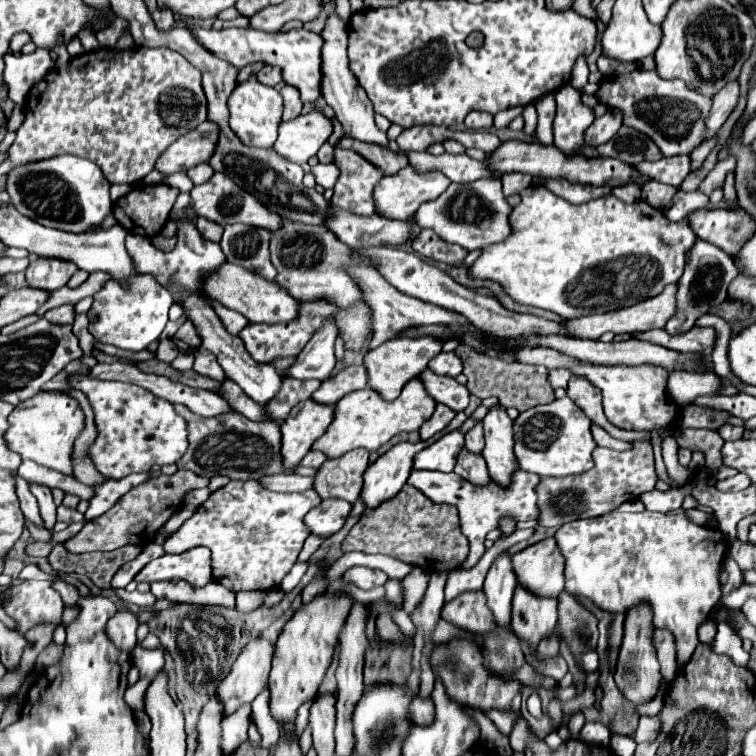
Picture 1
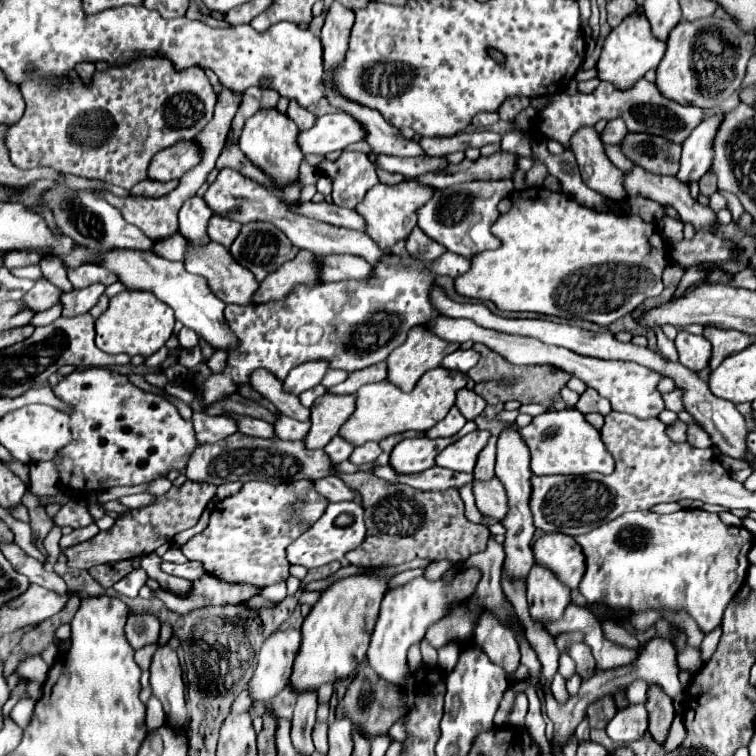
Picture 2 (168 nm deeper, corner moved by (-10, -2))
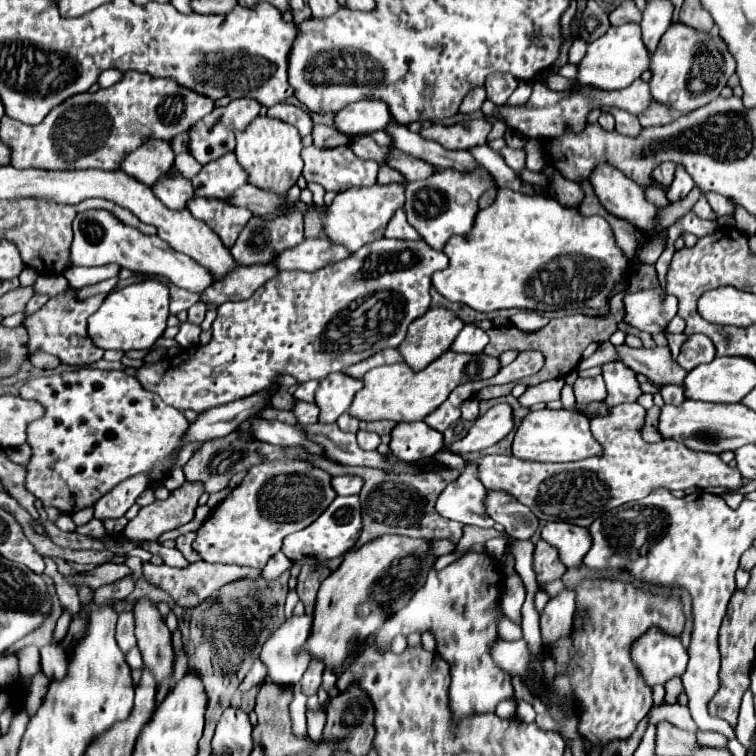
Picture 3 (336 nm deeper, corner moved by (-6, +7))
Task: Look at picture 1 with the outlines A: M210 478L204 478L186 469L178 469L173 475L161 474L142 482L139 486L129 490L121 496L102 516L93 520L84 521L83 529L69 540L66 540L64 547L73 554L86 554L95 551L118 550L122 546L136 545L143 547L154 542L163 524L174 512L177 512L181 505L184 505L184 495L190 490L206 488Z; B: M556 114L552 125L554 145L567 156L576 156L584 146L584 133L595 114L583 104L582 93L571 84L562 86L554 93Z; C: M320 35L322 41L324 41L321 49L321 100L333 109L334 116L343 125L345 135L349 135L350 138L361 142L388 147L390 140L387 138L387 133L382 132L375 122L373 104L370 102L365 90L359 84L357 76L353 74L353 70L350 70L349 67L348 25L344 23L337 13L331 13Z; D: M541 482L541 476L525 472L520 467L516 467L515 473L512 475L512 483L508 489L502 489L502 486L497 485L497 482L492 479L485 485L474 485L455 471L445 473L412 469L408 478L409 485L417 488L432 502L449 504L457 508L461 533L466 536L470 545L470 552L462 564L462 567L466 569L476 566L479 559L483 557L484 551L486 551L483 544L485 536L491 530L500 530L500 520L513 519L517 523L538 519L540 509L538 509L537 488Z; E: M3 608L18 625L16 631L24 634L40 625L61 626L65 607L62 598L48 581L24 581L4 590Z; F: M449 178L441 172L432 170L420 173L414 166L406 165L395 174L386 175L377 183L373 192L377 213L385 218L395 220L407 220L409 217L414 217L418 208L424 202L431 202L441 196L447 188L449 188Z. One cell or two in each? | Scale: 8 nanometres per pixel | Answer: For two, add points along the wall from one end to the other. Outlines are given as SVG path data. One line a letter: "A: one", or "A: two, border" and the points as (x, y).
A: one
B: one
C: one
D: one
E: one
F: one

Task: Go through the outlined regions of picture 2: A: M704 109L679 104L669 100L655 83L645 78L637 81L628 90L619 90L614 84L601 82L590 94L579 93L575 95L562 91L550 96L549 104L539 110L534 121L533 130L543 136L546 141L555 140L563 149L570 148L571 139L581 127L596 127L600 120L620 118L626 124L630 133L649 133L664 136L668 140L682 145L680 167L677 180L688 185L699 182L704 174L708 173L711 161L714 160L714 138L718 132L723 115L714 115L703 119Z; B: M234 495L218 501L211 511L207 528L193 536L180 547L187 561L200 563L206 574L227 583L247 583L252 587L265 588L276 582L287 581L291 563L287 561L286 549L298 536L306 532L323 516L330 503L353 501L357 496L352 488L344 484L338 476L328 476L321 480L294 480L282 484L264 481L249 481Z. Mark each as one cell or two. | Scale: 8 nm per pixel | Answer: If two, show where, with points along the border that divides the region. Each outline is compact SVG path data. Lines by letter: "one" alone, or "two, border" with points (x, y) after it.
A: two, border (702, 118), (691, 131), (682, 144)
B: two, border (315, 481), (315, 489), (330, 502)

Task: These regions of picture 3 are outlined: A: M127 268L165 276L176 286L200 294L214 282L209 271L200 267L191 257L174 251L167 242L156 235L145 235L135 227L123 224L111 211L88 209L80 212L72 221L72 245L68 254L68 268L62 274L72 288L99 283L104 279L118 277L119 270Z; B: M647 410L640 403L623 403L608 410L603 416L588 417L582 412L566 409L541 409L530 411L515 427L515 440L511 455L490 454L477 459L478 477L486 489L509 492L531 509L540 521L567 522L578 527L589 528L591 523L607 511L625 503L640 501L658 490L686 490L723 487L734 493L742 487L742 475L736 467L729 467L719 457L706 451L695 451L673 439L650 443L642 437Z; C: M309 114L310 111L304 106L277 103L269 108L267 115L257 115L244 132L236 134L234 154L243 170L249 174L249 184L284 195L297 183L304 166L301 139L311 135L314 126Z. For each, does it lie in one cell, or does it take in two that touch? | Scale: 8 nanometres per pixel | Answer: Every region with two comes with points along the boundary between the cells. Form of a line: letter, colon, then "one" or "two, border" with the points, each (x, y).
A: two, border (122, 267), (115, 263), (108, 263), (79, 265), (68, 268)
B: two, border (590, 417), (589, 428), (603, 448), (599, 455), (549, 462), (522, 460), (511, 454)
C: two, border (266, 115), (288, 122), (302, 136)

